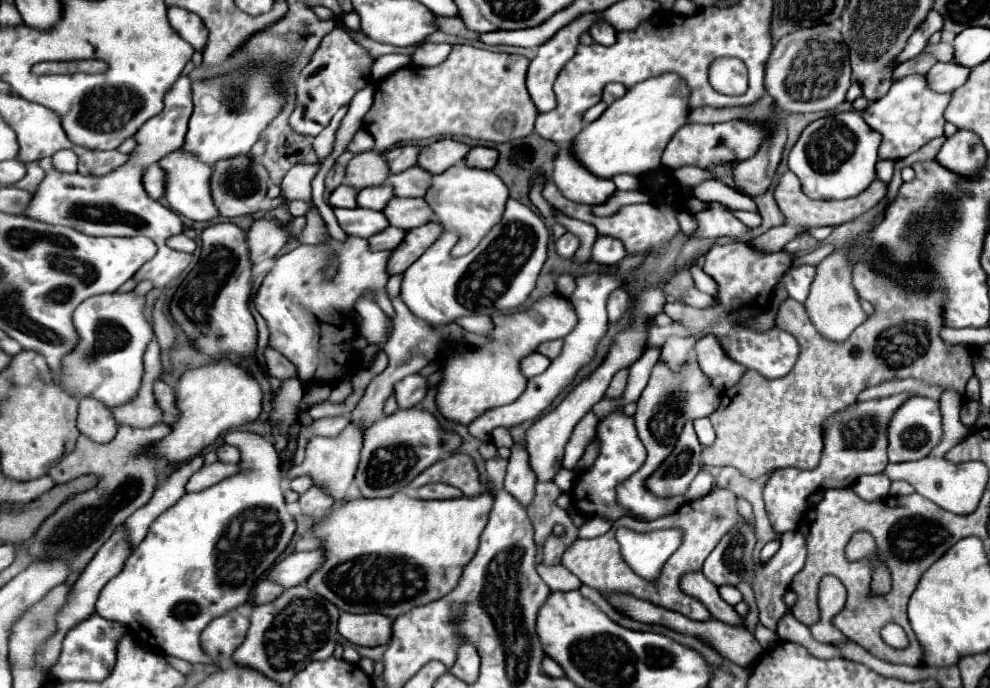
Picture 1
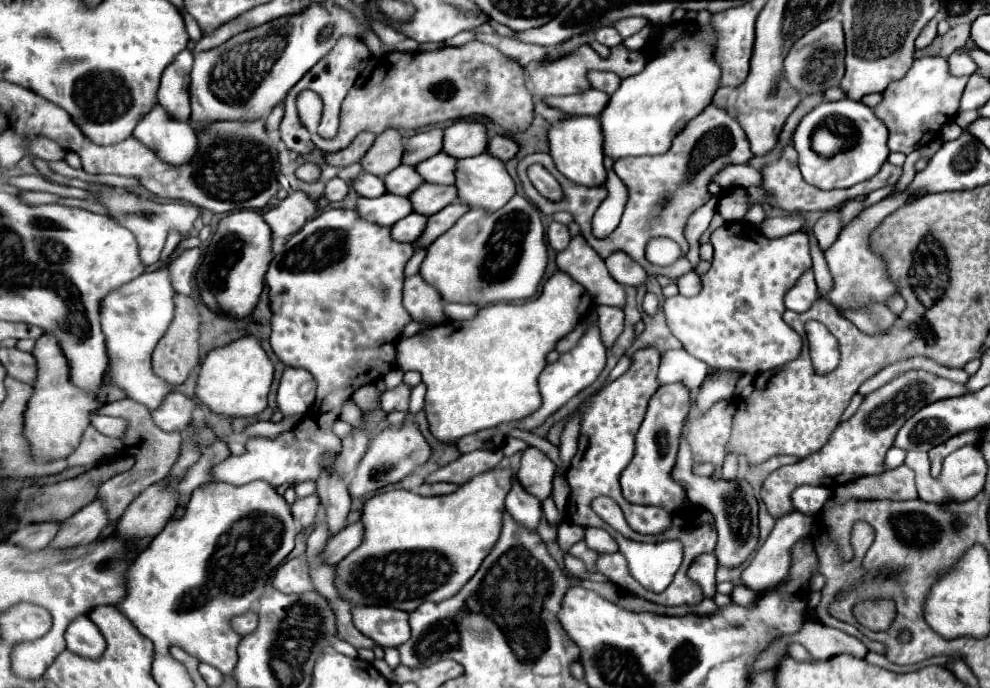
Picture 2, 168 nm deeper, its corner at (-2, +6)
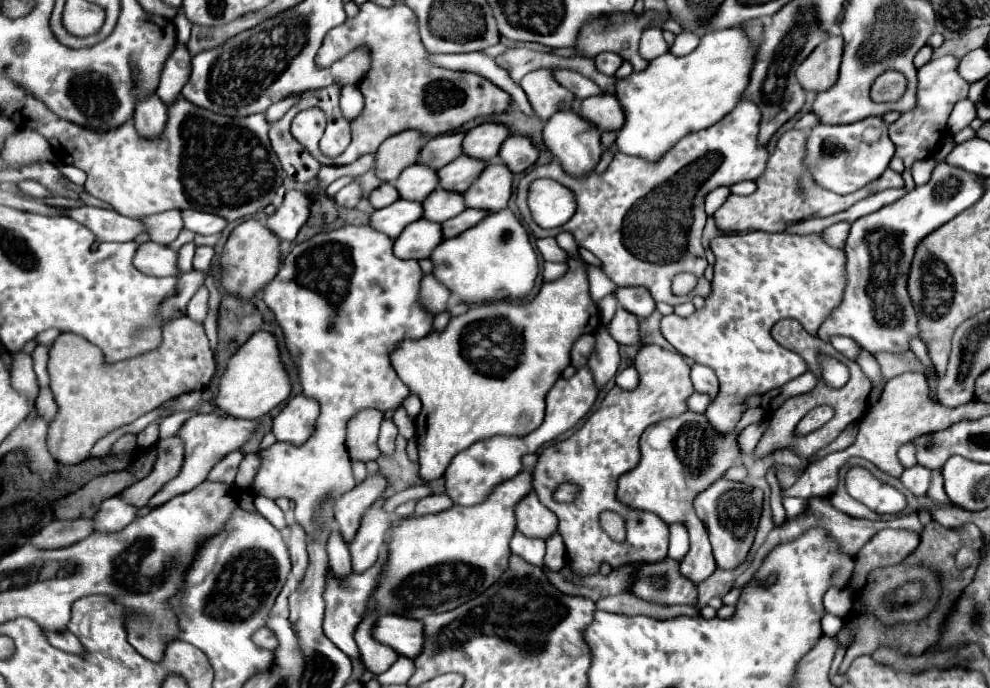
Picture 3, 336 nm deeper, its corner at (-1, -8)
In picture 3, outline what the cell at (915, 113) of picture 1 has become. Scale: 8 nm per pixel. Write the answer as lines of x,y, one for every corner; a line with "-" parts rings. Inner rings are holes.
939,57
929,61
917,71
917,103
911,111
901,113
901,117
889,125
889,137
895,143
895,157
903,159
905,167
909,169
915,161
927,159
937,143
947,135
947,119
953,111
953,105
967,97
969,83
959,77
957,73
957,57

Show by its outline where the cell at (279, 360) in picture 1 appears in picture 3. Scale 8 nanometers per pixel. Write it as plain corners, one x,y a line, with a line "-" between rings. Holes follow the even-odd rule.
303,393
291,397
281,413
273,419
273,435
277,441
305,443
313,431
315,419
319,415
319,403

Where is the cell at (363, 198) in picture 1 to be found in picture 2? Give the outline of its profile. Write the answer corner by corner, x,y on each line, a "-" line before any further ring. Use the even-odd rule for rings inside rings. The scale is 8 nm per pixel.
402,163
384,177
384,183
386,183
388,193
410,195
412,191
418,189
420,183
424,183
424,179
420,177
420,173
416,173
416,167
410,167
410,165

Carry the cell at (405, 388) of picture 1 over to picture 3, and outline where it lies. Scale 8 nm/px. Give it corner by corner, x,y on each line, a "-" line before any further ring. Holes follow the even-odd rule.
383,419
381,423
381,433
379,433
379,451
385,453
385,455
391,455
393,449
395,449
395,437
397,437
397,427
393,423
393,419

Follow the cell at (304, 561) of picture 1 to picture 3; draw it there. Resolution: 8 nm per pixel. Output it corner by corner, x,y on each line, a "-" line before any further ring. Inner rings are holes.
377,501
371,509
367,509
355,537
349,541
353,573
363,573
365,569
369,569
377,561
381,545
385,543
391,515
381,509
381,503
383,501

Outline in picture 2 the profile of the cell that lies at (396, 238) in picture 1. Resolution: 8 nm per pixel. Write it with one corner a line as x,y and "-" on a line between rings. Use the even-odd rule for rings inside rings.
410,213
392,227
392,237
400,243
416,243
426,229
426,217
420,213

